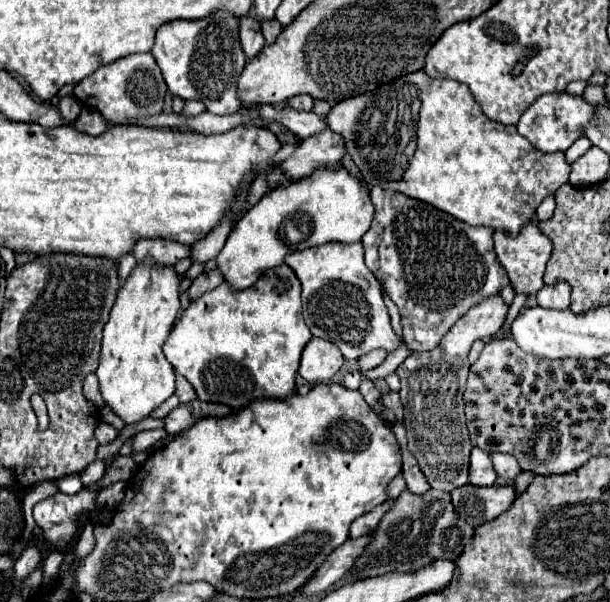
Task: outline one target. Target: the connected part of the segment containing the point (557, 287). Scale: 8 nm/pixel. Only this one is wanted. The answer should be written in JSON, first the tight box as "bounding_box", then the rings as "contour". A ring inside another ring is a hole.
{"bounding_box":[536,282,570,310],"contour":[[[556,282],[552,286],[544,286],[536,294],[538,306],[542,308],[554,308],[554,310],[566,310],[570,306],[570,290],[568,282]]]}

